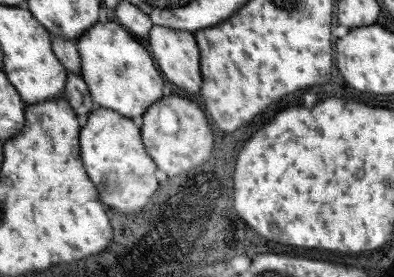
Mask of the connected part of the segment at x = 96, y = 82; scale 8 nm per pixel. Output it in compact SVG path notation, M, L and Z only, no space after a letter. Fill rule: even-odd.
M95 22L75 39L80 59L80 78L86 84L92 102L98 108L109 109L131 119L145 113L149 105L163 97L160 71L147 46L132 36L118 22Z

